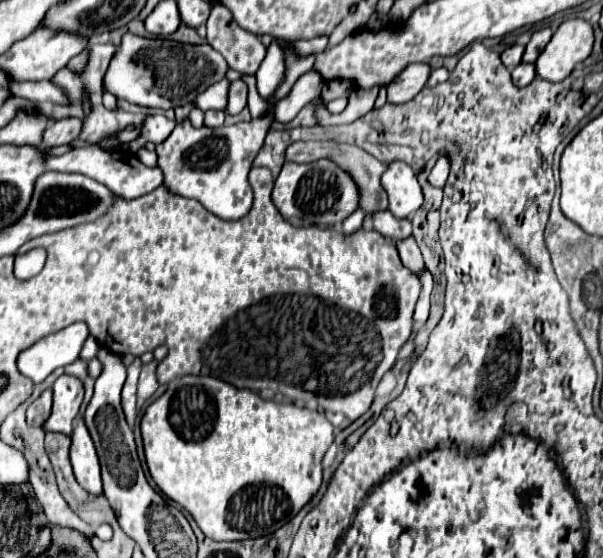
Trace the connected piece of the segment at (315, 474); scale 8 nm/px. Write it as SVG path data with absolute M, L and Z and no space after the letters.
M193 375L171 381L169 389L147 407L141 433L153 481L169 499L187 509L213 541L257 539L291 521L319 491L321 459L335 439L333 425L323 411L267 401L221 379Z

